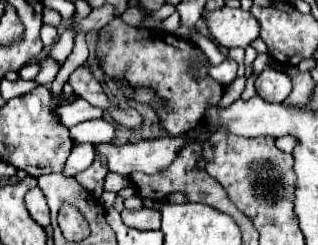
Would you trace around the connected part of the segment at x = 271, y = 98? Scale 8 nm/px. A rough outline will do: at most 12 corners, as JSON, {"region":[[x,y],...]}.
{"region":[[266,68],[256,90],[266,102],[284,102],[292,80],[282,70]]}

